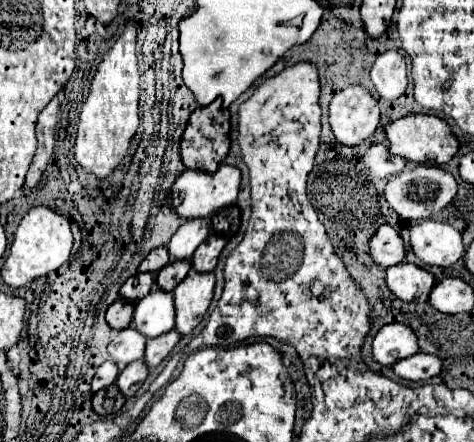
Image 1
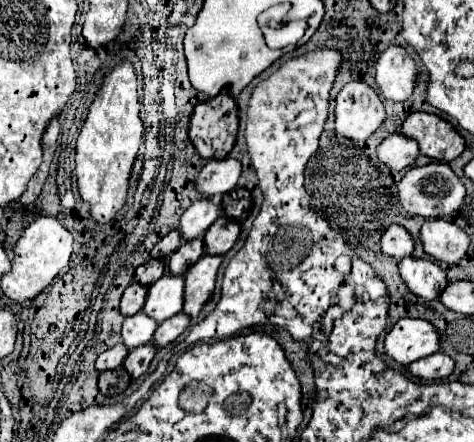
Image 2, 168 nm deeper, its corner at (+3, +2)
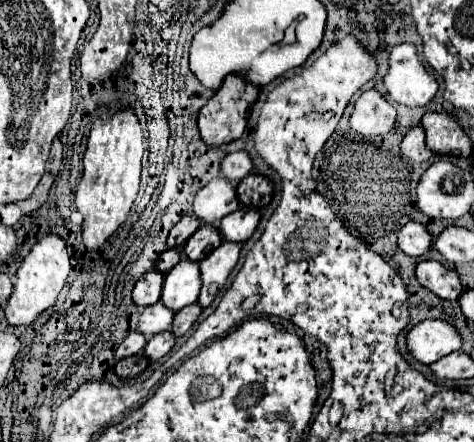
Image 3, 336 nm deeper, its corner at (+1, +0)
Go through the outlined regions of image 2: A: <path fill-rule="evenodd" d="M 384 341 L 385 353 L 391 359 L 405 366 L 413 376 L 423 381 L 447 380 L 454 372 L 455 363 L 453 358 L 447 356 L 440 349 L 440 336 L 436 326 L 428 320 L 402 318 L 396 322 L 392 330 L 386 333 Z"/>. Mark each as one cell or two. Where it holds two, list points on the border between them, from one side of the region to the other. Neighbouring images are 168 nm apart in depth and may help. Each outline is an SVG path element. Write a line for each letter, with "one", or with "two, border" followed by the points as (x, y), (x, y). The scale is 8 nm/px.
A: two, border (438, 351), (416, 359), (406, 367)

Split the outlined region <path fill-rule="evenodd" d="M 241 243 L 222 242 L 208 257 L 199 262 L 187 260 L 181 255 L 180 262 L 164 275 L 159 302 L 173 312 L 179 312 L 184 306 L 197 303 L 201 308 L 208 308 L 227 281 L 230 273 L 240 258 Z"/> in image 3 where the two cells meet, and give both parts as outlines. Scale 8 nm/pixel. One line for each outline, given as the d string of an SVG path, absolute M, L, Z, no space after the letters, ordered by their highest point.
M222 242L208 257L200 261L201 288L197 304L208 308L227 281L240 258L241 243Z
M182 254L178 265L164 275L159 302L179 312L184 306L197 303L201 285L199 262L187 260Z

